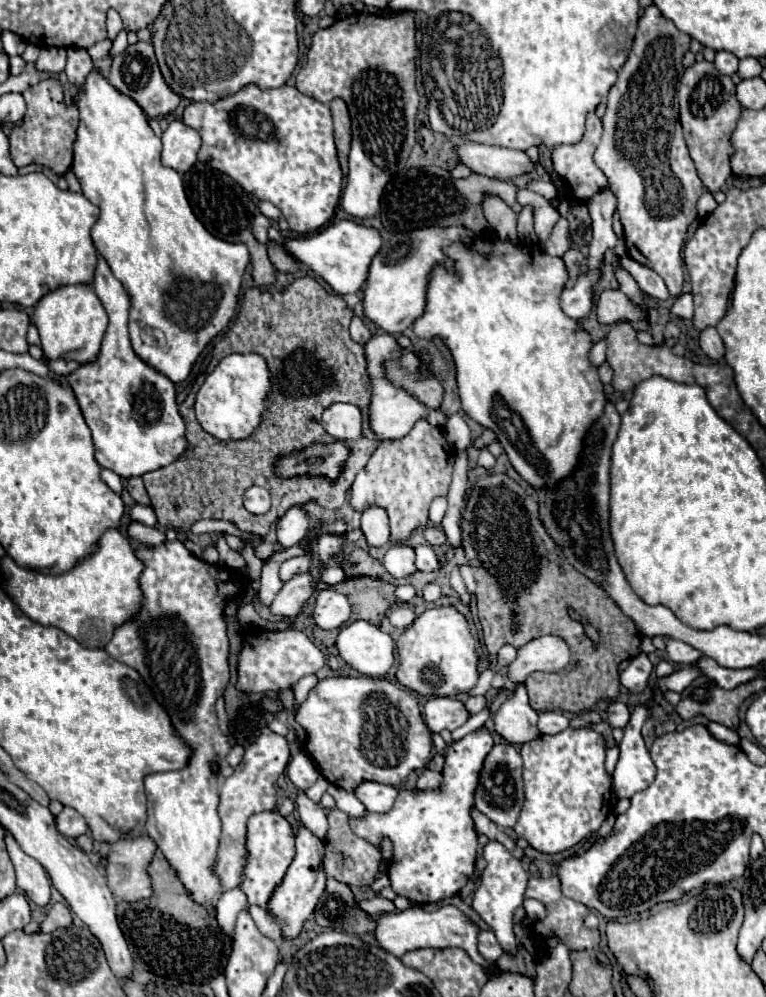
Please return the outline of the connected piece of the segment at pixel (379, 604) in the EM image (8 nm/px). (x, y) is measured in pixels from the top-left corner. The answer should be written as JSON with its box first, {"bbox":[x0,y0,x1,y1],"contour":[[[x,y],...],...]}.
{"bbox":[334,578,396,626],"contour":[[[348,578],[334,586],[334,590],[344,594],[352,604],[348,624],[366,620],[374,626],[380,626],[386,618],[388,608],[396,604],[394,588],[394,584],[382,582],[378,578]]]}

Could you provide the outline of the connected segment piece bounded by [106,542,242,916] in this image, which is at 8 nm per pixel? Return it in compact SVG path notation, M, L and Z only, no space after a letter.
M164 542L154 548L140 548L136 556L146 564L146 570L140 576L140 588L144 592L144 606L134 616L134 620L116 628L114 638L106 644L106 652L140 672L140 676L150 686L154 698L166 708L172 718L172 724L194 750L190 762L182 770L174 772L158 772L146 776L146 794L148 794L148 822L146 834L156 842L158 850L162 850L164 858L170 862L174 874L194 902L202 902L210 914L216 916L216 904L222 894L220 878L214 874L214 862L220 842L220 818L218 818L218 774L212 774L210 764L220 764L230 752L228 740L222 736L218 728L216 716L216 700L222 696L228 680L230 668L226 662L228 656L228 636L226 636L226 620L224 620L224 600L236 596L242 590L240 576L232 576L232 572L206 564L204 560L190 554L182 542Z

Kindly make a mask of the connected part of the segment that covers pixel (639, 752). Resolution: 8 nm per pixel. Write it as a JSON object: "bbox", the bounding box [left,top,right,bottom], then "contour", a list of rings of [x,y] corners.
{"bbox":[614,704,656,798],"contour":[[[638,704],[624,728],[620,742],[620,760],[614,770],[614,792],[618,798],[632,798],[636,792],[646,790],[656,776],[656,766],[644,746],[640,728],[648,716],[648,706]]]}

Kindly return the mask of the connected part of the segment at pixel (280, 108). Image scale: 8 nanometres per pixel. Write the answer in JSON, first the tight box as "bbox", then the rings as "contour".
{"bbox":[184,84,342,234],"contour":[[[250,84],[236,92],[230,98],[222,98],[214,104],[192,102],[184,110],[184,124],[194,128],[202,138],[202,148],[198,152],[200,162],[206,162],[214,170],[228,174],[238,182],[248,194],[258,200],[272,202],[284,214],[290,224],[290,230],[296,234],[310,234],[328,224],[334,216],[334,210],[340,200],[342,188],[342,170],[336,158],[334,134],[332,134],[332,116],[330,108],[314,98],[300,94],[294,86],[280,86],[272,90],[260,90]]]}

